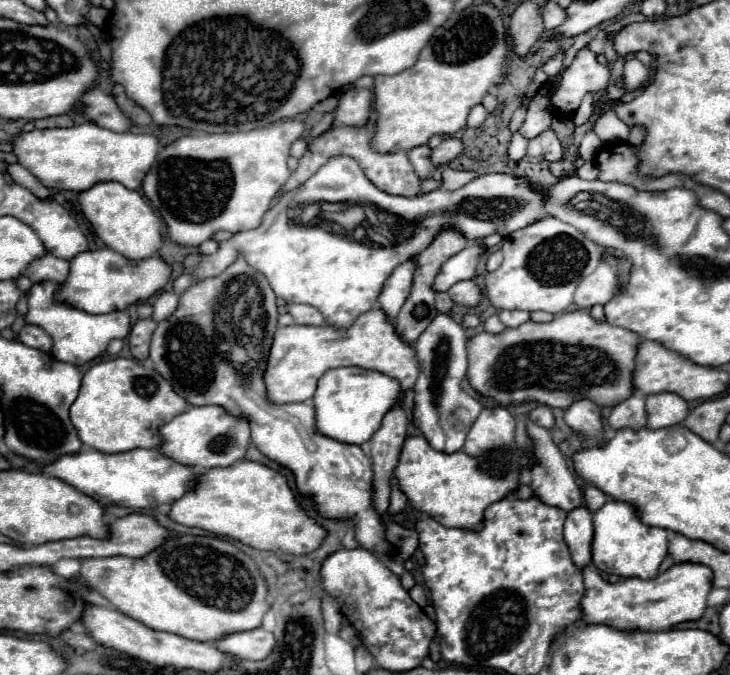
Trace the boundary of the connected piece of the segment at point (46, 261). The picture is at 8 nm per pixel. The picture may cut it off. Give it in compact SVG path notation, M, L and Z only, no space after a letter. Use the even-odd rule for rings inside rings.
M46 254L38 260L34 260L26 272L24 272L32 282L44 282L44 280L50 280L50 282L58 282L62 284L68 274L70 274L70 262L64 260L64 258L56 258L52 254Z

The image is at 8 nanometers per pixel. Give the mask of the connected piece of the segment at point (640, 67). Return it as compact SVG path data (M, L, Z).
M632 58L632 60L626 62L626 66L624 66L624 84L626 84L626 90L638 88L646 78L648 78L648 68L640 60Z

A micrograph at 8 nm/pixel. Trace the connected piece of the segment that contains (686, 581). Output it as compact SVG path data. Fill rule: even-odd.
M674 564L664 574L652 580L628 578L616 584L606 582L594 566L582 570L586 580L586 592L580 602L584 624L606 624L616 630L642 630L642 632L662 632L680 622L698 620L706 610L706 596L712 588L712 570L702 564Z

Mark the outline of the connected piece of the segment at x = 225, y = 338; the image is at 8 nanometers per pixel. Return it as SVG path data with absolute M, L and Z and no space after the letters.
M238 258L220 276L198 280L184 294L180 294L180 306L176 314L160 322L150 344L150 360L154 368L174 386L176 394L186 398L194 406L218 404L230 414L244 416L252 428L252 442L270 460L290 468L296 476L296 486L302 494L312 496L318 512L326 518L346 518L352 520L356 528L356 538L362 548L378 550L380 554L392 552L392 546L384 540L384 524L376 510L372 508L372 462L362 452L360 446L344 444L316 430L316 412L312 402L302 404L272 404L266 394L264 370L272 346L274 332L278 328L278 306L276 294L268 286L264 274L248 266L246 260Z

